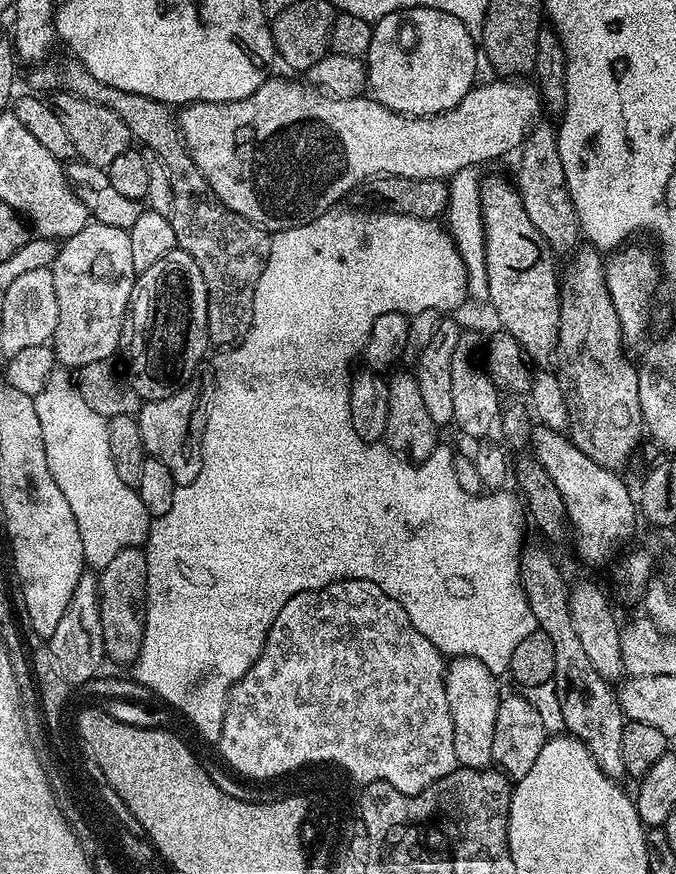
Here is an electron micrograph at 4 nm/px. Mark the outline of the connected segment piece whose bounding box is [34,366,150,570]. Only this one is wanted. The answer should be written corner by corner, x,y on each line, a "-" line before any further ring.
58,366
50,374
46,386
34,398
38,410
38,422
42,426
42,442
46,450
46,462
50,466
50,474
54,482
58,482
58,490
62,490
66,502
70,502
70,511
74,514
74,522
78,522
78,534
82,534
82,550
85,561
92,564
93,569
103,570
122,550
141,547
148,539
150,517
146,506
142,506
142,498
118,478
118,470
114,470
114,458
110,458
110,434
108,420
94,414
82,394
76,389
74,376
69,369

